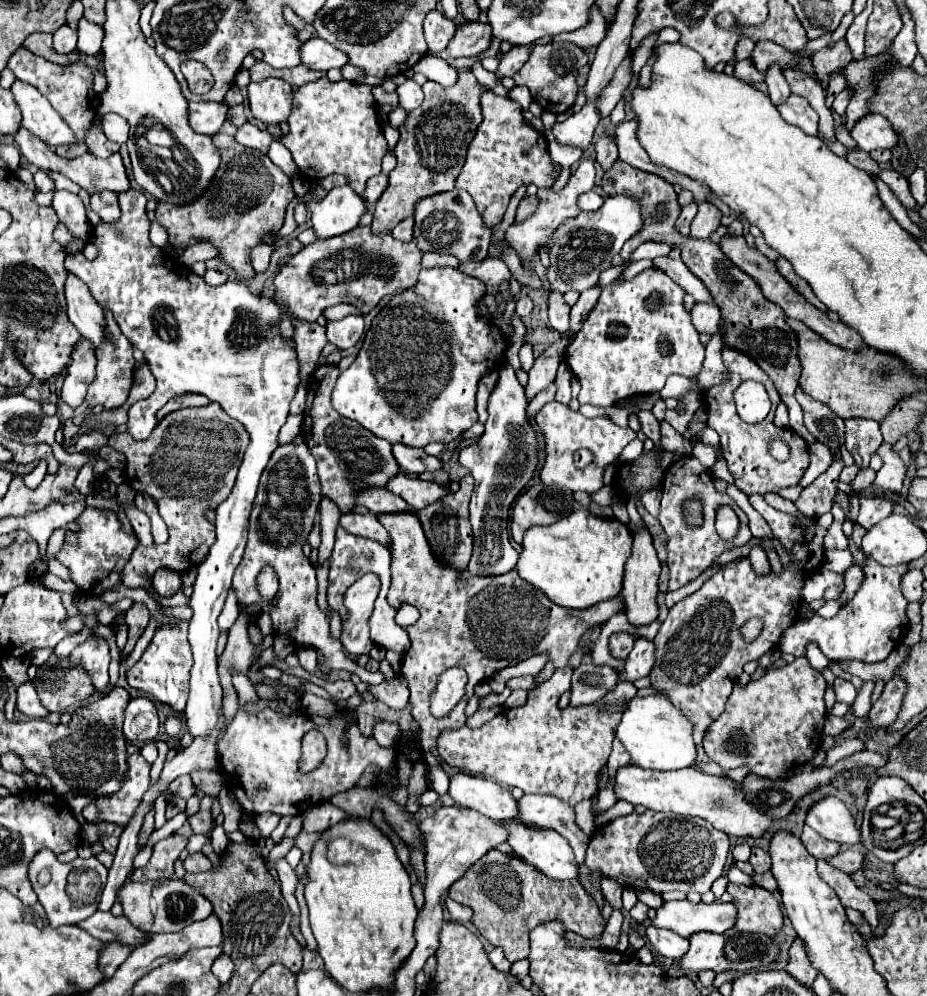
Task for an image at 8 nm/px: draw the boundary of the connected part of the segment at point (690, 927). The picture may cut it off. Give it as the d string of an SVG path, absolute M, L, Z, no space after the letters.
M668 901L660 909L656 909L656 917L652 925L670 929L680 937L690 937L698 931L712 931L724 933L736 921L736 907L732 903L698 903L692 905L690 901Z

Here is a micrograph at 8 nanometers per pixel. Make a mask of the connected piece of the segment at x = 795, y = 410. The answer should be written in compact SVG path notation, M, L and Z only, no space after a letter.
M782 397L782 401L788 405L788 413L790 413L790 427L792 427L798 435L802 435L802 437L806 439L806 443L808 443L808 445L812 445L812 443L814 443L814 439L812 439L812 435L808 433L808 429L804 427L804 411L802 411L802 407L798 405L798 401L796 401L794 397Z

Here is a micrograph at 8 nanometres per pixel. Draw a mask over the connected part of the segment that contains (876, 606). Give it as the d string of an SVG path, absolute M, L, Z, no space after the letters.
M868 559L864 565L866 581L856 591L854 599L848 601L832 619L824 619L814 613L810 619L798 621L788 631L784 631L780 639L780 651L792 653L794 657L802 657L806 643L816 641L824 655L832 661L858 659L864 663L884 661L892 649L896 649L902 641L902 633L908 627L908 599L902 595L902 577L908 571L908 565L884 567L876 561Z

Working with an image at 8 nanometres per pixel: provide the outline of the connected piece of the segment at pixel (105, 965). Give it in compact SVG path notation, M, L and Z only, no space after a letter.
M106 943L106 947L100 951L100 971L106 979L114 975L114 971L120 967L120 963L132 953L134 947L126 947L122 943Z

